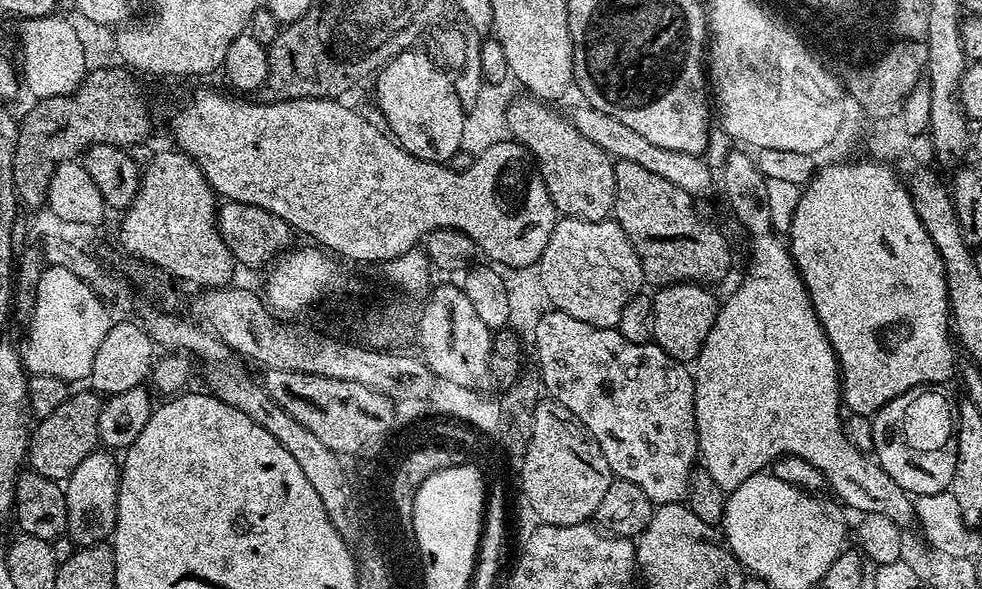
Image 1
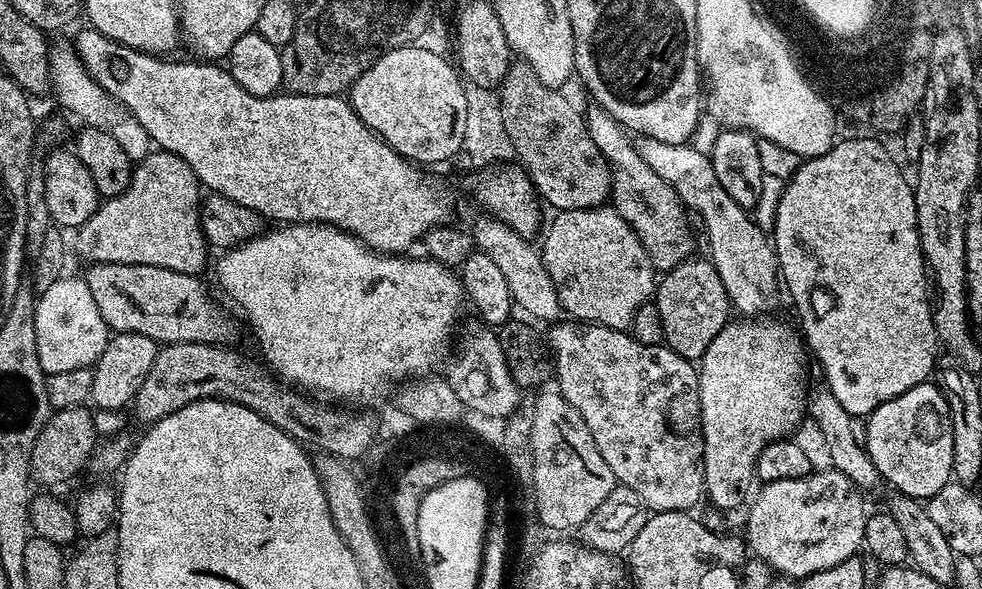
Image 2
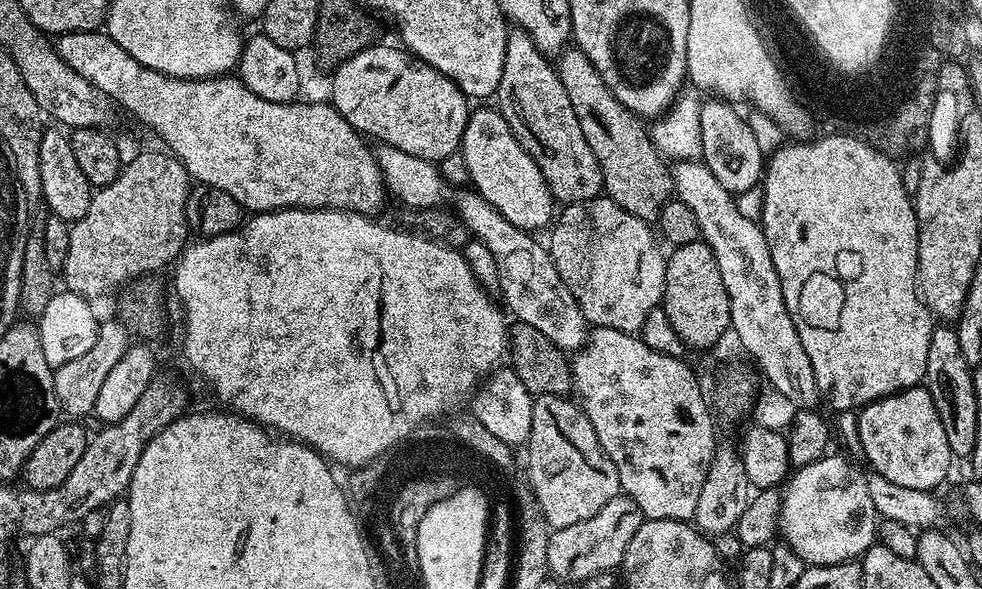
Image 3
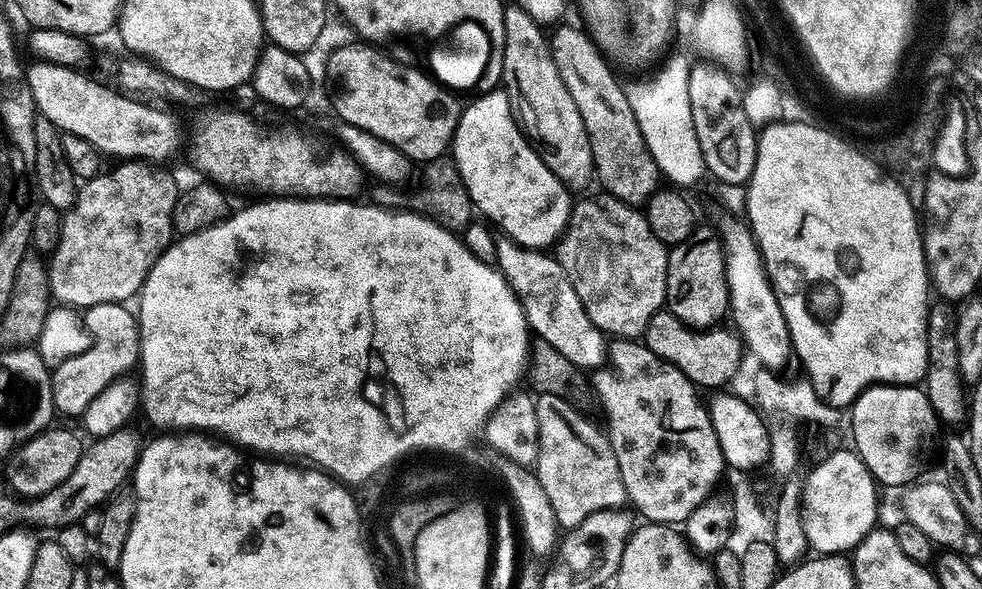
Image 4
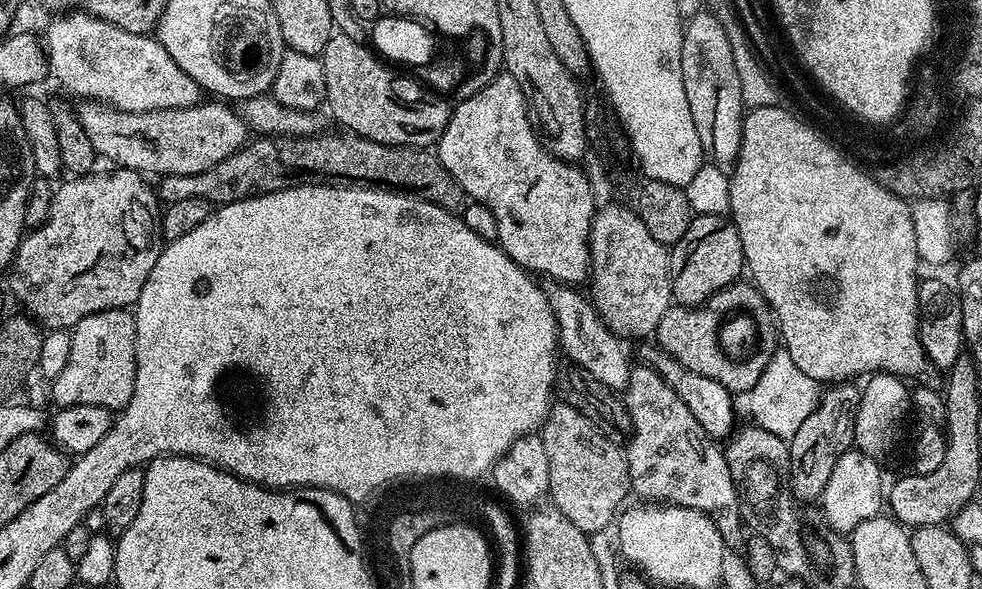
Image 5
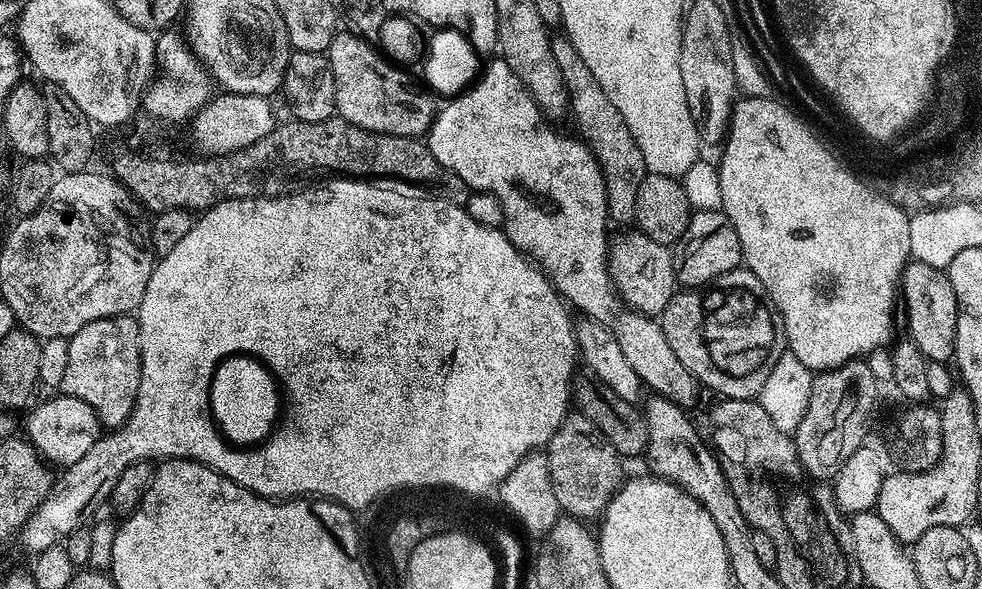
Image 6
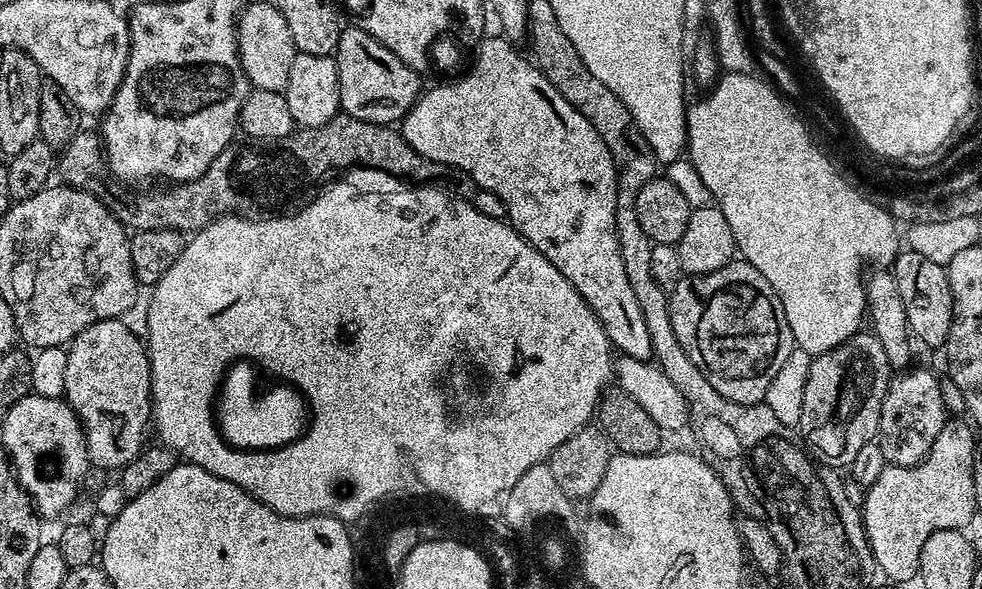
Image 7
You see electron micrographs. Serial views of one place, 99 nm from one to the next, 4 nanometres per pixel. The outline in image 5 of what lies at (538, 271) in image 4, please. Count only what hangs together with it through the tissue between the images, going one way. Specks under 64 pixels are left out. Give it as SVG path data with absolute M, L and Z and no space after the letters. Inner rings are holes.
M552 282L547 285L546 295L548 305L556 319L558 344L569 356L571 363L582 370L590 370L594 378L601 380L605 386L613 390L624 390L628 386L630 363L624 353L621 337L614 335L609 328L604 326L599 314L589 297L584 296L575 287Z

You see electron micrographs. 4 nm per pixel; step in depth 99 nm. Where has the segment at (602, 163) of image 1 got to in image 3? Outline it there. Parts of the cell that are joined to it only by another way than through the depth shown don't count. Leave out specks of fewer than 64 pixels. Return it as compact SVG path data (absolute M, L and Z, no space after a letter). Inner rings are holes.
M513 27L508 33L502 82L498 82L494 100L526 154L542 170L553 201L561 200L561 205L567 206L593 200L603 193L598 158L594 158L594 150L590 150L590 142L586 142L582 126L578 126L578 114L570 106L570 97L558 78L555 63L534 46L534 38L524 28Z

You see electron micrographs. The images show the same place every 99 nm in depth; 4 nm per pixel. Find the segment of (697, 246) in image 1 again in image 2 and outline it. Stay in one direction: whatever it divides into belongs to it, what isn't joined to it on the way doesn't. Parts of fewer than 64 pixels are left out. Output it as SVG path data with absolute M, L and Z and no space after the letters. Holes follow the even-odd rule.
M592 106L586 112L586 123L590 138L594 138L594 146L602 150L612 175L611 207L632 227L634 234L638 234L652 267L666 273L682 261L693 259L696 236L688 225L689 213L674 186L650 170L650 166L639 156L628 129L622 127L604 108Z

